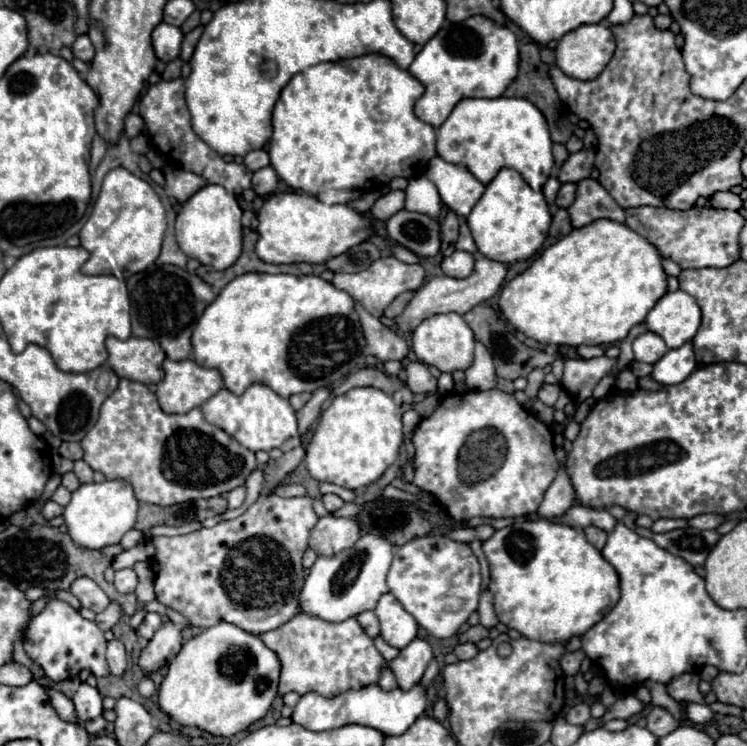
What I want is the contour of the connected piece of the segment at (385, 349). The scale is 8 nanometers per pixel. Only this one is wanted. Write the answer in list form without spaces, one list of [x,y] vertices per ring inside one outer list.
[[[357,304],[355,308],[357,308],[359,320],[361,320],[361,326],[363,326],[369,354],[379,358],[381,362],[403,360],[409,350],[405,338],[399,336],[397,332],[393,332],[391,328],[387,328],[379,318],[371,316],[361,304]]]

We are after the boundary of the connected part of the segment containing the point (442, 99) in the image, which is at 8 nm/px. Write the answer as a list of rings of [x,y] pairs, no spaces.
[[[471,16],[459,24],[445,22],[409,66],[411,76],[425,86],[423,96],[415,102],[415,116],[439,128],[459,100],[503,96],[505,88],[517,76],[517,64],[519,44],[509,28],[483,16]]]

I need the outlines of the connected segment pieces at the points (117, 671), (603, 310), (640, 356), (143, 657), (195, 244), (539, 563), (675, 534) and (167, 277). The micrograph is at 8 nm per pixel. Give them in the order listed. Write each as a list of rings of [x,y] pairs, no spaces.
[[[111,640],[107,644],[107,664],[109,664],[109,670],[111,674],[115,676],[121,676],[127,668],[127,654],[125,654],[125,648],[119,640]]]
[[[595,220],[595,224],[575,228],[571,234],[567,234],[561,240],[557,240],[555,244],[551,244],[539,258],[533,260],[533,264],[525,272],[521,272],[509,284],[505,284],[501,290],[501,296],[499,296],[499,310],[509,320],[509,324],[513,324],[527,338],[533,338],[541,344],[557,344],[557,346],[573,346],[573,348],[577,348],[577,346],[599,346],[599,344],[621,342],[635,324],[645,320],[647,312],[655,306],[655,302],[665,292],[667,292],[667,274],[661,266],[661,256],[659,256],[659,252],[655,252],[655,246],[647,244],[647,240],[643,240],[643,236],[639,236],[637,232],[631,232],[631,228],[627,228],[625,224],[615,224],[613,220]]]
[[[645,332],[633,340],[633,352],[637,362],[655,364],[667,352],[667,346],[663,344],[661,336],[655,336],[653,332]]]
[[[165,622],[159,632],[149,640],[149,644],[139,654],[139,668],[145,674],[157,672],[163,664],[173,660],[181,648],[181,632],[175,628],[173,622]]]
[[[219,184],[203,186],[177,214],[175,234],[179,248],[187,256],[197,258],[201,264],[213,266],[215,270],[229,268],[241,254],[241,208],[235,196]]]
[[[549,520],[517,522],[513,526],[495,530],[495,534],[483,542],[483,552],[491,570],[489,590],[495,596],[497,618],[531,640],[567,642],[571,636],[581,636],[619,600],[619,576],[615,568],[595,546],[587,542],[583,530],[571,528],[567,524]]]
[[[683,528],[671,530],[665,534],[651,536],[657,546],[671,552],[673,556],[683,558],[691,566],[703,566],[711,548],[719,542],[721,534],[717,530],[697,530],[697,528]]]
[[[153,264],[147,270],[127,278],[127,290],[133,300],[135,336],[151,338],[161,344],[169,360],[185,360],[191,356],[191,334],[203,314],[203,310],[215,300],[209,284],[197,274],[191,274],[179,266]]]

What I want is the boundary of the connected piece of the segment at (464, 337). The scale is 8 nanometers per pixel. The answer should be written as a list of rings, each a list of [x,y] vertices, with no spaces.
[[[457,312],[429,316],[413,330],[413,352],[417,354],[417,360],[429,366],[437,366],[441,372],[467,370],[467,364],[471,364],[473,346],[475,336],[471,328],[465,324],[463,316]]]

